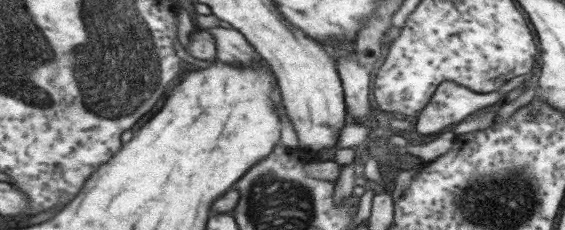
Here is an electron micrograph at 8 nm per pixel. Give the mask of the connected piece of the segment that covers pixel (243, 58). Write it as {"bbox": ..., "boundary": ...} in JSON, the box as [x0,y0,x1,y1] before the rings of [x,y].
{"bbox":[205,26,260,64],"boundary":[[[220,26],[205,30],[215,36],[216,60],[226,64],[254,64],[260,60],[254,47],[250,46],[246,37],[239,30]]]}

